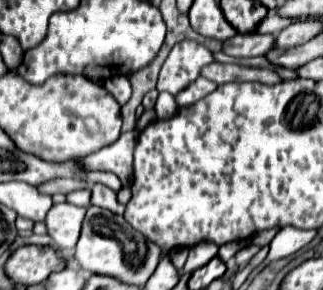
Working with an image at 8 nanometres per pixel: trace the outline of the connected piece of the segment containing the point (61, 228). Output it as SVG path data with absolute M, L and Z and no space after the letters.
M69 202L51 206L45 218L45 226L47 226L47 234L55 240L57 248L65 252L71 252L75 248L81 232L83 216L85 216L85 208Z

